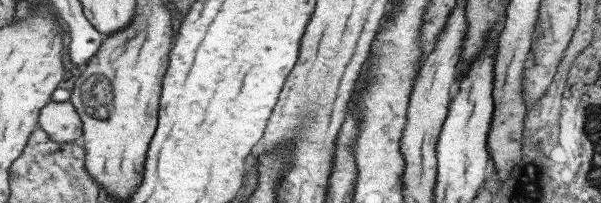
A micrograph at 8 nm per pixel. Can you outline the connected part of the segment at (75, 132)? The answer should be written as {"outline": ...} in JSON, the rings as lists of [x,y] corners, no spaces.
{"outline":[[[52,100],[40,113],[40,125],[53,141],[69,143],[84,135],[84,122],[76,106]]]}

